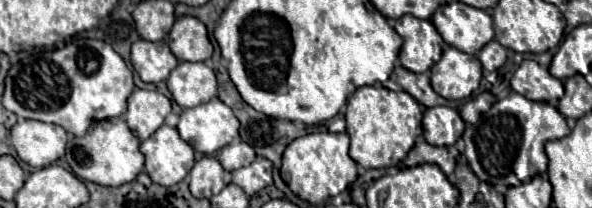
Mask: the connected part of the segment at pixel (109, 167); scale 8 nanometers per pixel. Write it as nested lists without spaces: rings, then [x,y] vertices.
[[[109,118],[93,124],[81,138],[71,136],[67,142],[65,160],[75,176],[101,186],[121,186],[133,182],[143,170],[145,156],[139,152],[139,138],[127,128],[125,120]]]

